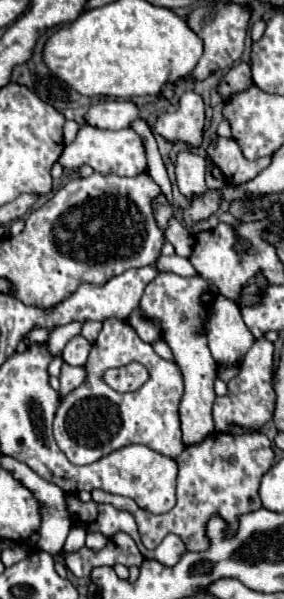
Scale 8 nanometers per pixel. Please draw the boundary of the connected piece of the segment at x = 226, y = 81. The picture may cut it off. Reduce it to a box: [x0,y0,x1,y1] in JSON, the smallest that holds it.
[218,64,252,98]

